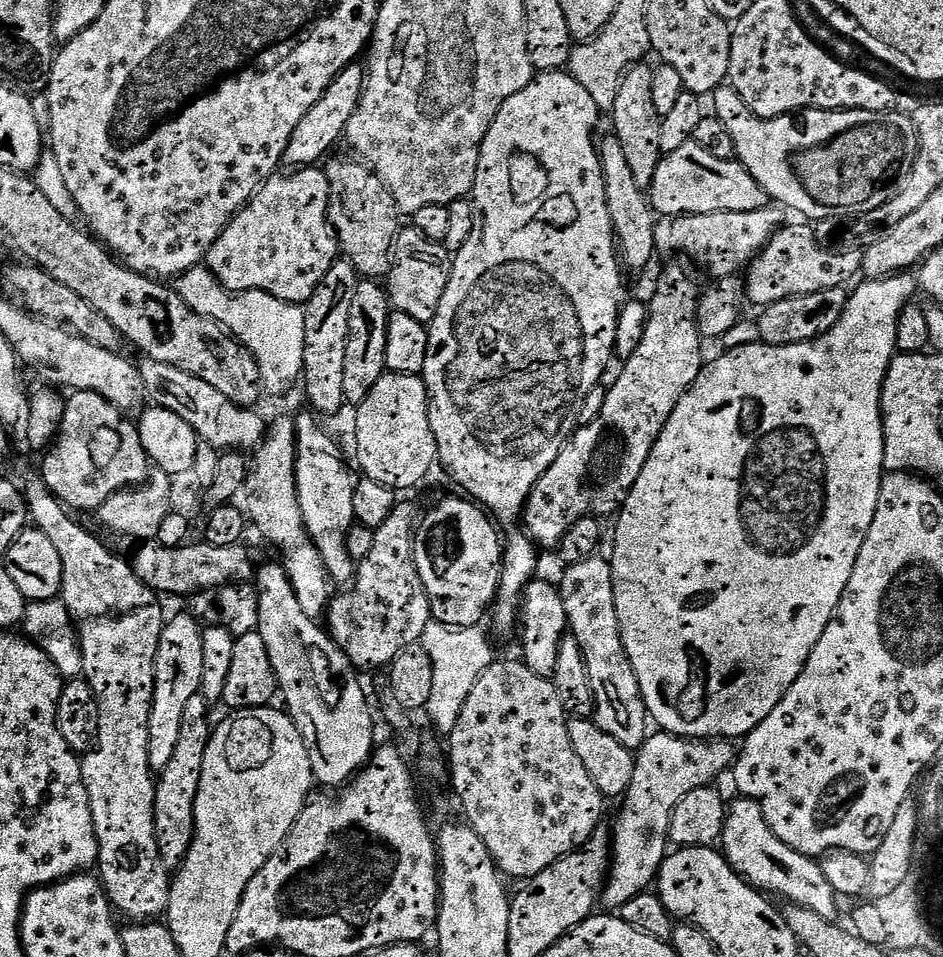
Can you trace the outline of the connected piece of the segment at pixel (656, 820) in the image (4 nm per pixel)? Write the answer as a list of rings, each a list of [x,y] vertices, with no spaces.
[[[663,730],[651,735],[639,749],[636,761],[636,778],[632,784],[633,791],[644,790],[650,792],[650,814],[652,828],[656,832],[664,832],[668,828],[668,819],[672,811],[679,809],[691,792],[700,788],[707,788],[713,783],[719,772],[724,772],[733,767],[738,752],[728,742],[701,742],[689,740],[683,736],[674,736]]]

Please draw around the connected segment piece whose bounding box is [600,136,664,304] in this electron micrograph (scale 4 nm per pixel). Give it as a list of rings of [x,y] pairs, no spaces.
[[[610,136],[600,144],[601,164],[604,168],[604,180],[607,186],[608,205],[611,210],[611,220],[615,226],[618,244],[625,261],[632,267],[640,269],[640,274],[634,288],[635,300],[640,304],[650,303],[657,293],[660,283],[663,263],[656,262],[656,217],[653,205],[644,194],[645,189],[638,184],[633,171],[626,160],[625,151],[619,137]]]

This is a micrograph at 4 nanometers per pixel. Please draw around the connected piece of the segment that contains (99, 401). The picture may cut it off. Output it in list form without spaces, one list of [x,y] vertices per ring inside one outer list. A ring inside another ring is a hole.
[[[75,391],[68,400],[65,407],[63,422],[54,444],[54,449],[60,455],[60,461],[55,464],[48,460],[42,469],[42,475],[45,482],[49,485],[60,487],[59,499],[61,504],[69,509],[74,508],[92,508],[98,510],[106,501],[111,499],[115,492],[123,492],[129,486],[139,485],[141,482],[149,479],[148,466],[150,459],[147,450],[142,447],[141,436],[138,432],[138,426],[123,418],[123,411],[116,405],[110,403],[104,396],[96,392]]]

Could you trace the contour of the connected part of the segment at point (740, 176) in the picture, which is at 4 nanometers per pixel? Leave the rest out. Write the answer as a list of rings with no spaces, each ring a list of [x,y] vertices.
[[[696,148],[676,158],[665,155],[656,168],[660,179],[654,204],[657,211],[671,218],[712,213],[750,213],[767,209],[770,197],[740,161],[726,160],[708,150]]]

